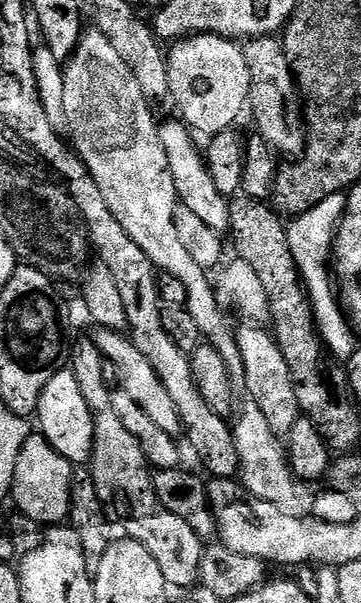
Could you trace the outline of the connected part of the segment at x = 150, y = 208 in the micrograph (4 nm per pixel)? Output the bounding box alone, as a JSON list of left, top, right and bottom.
[64,30,243,381]

